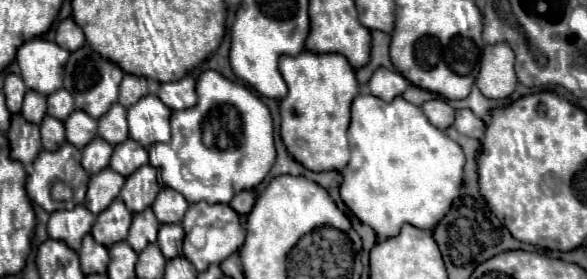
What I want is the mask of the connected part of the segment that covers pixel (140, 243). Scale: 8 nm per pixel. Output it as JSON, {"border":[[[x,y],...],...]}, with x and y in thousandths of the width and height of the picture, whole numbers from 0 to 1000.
{"border":[[[256,749],[242,756],[239,771],[228,771],[228,785],[225,785],[225,828],[218,835],[215,871],[232,907],[239,907],[252,871],[266,864],[269,821],[273,821],[273,792],[262,778],[262,763]]]}

